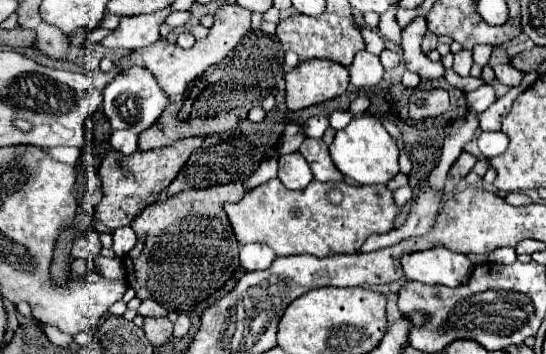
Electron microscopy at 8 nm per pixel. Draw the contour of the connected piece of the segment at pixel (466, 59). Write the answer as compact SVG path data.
M462 49L458 54L454 54L454 66L452 68L458 76L470 76L470 68L472 68L473 63L472 51Z

